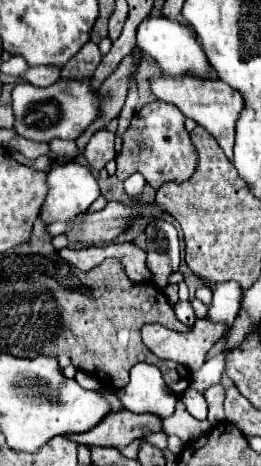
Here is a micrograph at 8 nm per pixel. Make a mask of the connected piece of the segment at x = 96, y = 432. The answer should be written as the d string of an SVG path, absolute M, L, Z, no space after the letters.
M123 410L105 416L89 432L69 434L67 438L75 444L85 444L85 446L125 448L131 440L139 438L147 430L161 430L161 418L157 418L155 414L133 414Z

